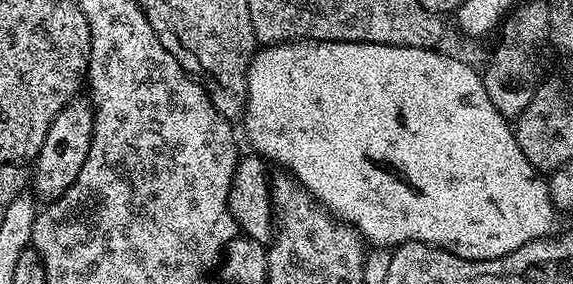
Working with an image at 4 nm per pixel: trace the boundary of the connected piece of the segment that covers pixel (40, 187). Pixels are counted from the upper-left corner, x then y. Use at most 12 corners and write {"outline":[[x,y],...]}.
{"outline":[[92,103],[59,110],[31,161],[31,192],[57,200],[79,178]]}

